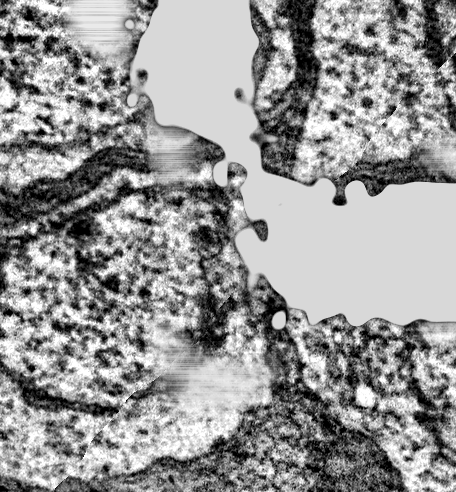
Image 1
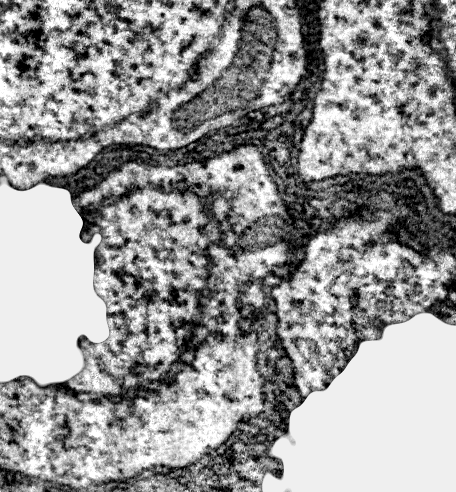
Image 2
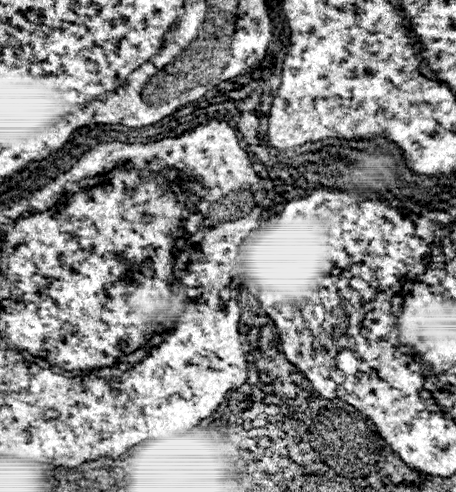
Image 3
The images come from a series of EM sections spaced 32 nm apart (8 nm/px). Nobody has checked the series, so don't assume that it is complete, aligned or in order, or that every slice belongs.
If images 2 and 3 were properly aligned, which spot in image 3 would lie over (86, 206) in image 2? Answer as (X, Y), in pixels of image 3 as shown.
(60, 187)

